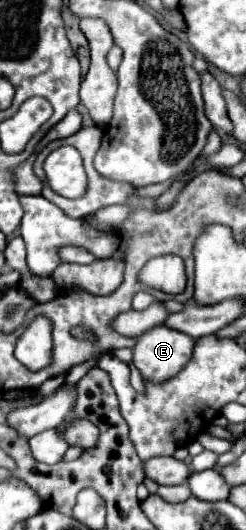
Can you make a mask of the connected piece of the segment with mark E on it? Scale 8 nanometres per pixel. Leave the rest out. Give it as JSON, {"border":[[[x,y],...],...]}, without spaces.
{"border":[[[158,324],[146,330],[136,338],[134,364],[140,370],[142,378],[162,382],[178,374],[182,366],[190,360],[194,350],[194,338],[168,328],[166,324]]]}

